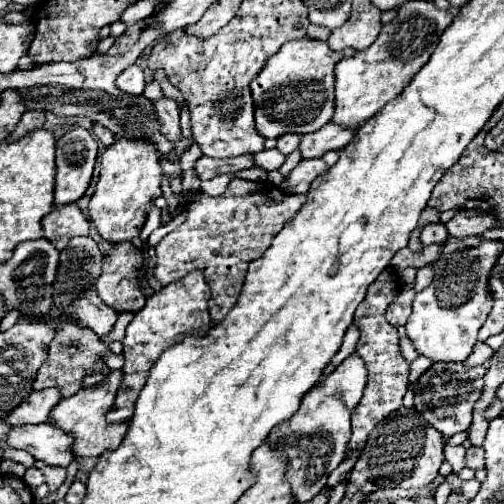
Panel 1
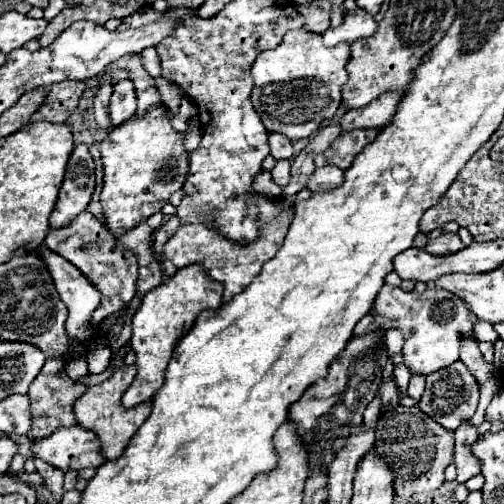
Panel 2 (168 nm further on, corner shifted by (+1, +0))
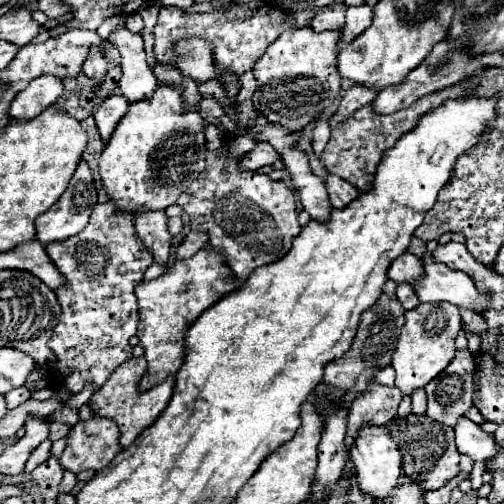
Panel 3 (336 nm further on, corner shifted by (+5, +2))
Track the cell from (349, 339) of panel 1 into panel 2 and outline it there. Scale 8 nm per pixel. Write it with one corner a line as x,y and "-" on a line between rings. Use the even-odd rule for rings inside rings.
388,284
382,286
382,290
376,296
376,314
366,314
354,328
354,336
364,336
370,334
376,328
390,328
398,326
404,334
404,364
412,372
420,374
432,374
440,368
450,366
452,362
458,360
460,356
460,344
464,338
474,336
474,324
476,324
476,314
468,308
468,304
440,288
426,288
422,294
402,290
402,288
392,288

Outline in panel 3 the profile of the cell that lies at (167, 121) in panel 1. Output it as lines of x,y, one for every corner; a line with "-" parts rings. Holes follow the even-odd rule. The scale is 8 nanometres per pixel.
120,26
110,32
108,42
112,42
122,56
120,94
124,94
130,102
152,96
158,80
146,62
142,36
130,32
126,26

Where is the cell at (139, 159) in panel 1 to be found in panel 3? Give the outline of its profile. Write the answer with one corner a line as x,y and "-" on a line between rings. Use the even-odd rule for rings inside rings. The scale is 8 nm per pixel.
158,82
154,96
132,102
126,116
118,122
110,142
106,144
102,156
100,156
100,178
104,184
104,190
116,206
128,212
140,212
140,210
164,210
170,204
178,200
178,196
200,176
206,162
206,120
202,118
198,108
186,110
188,106
182,100
182,88

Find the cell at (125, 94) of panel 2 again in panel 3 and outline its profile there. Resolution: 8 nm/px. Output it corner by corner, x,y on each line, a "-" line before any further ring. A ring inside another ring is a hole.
114,94
112,98
104,100
96,114
94,114
94,120
96,120
96,126
98,126
98,134
102,138
102,142
106,144
116,128
116,124
120,122
120,118
126,114
128,110
128,100
122,96
122,94

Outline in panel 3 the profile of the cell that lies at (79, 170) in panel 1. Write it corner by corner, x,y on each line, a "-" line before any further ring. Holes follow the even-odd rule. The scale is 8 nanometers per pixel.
82,160
74,178
72,178
72,182
68,184
68,190
62,194
60,202
56,202
56,206
52,206
52,210
48,210
40,218
36,218
36,238
40,240
40,244
46,246
46,244
60,242
60,240
66,240
66,238
82,232
84,226
88,224
88,218
90,218
96,202
98,202
98,198
96,198
92,172
90,172
88,164

